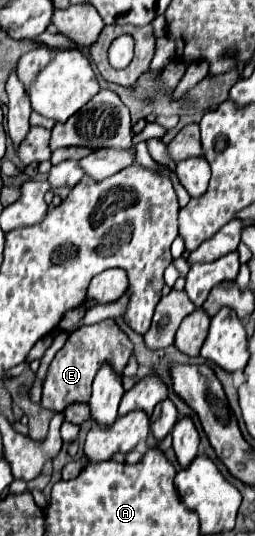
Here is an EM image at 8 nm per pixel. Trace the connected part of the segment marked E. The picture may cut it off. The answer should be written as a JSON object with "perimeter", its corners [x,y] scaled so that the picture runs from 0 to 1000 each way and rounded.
{"perimeter":[[[408,595],[392,603],[314,610],[290,618],[259,644],[220,659],[188,703],[173,711],[173,733],[165,733],[165,759],[196,767],[243,771],[282,752],[337,752],[353,744],[353,722],[384,696],[384,688],[408,677],[431,677],[439,688],[478,700],[502,670],[518,662],[518,640],[510,632],[471,618],[471,610],[447,603],[447,595]]]}

